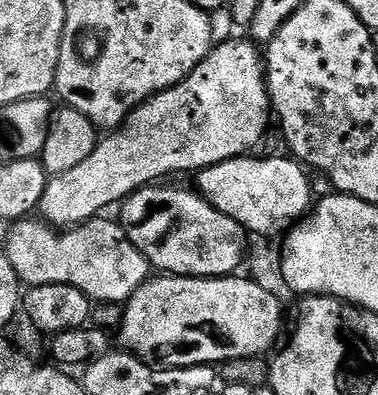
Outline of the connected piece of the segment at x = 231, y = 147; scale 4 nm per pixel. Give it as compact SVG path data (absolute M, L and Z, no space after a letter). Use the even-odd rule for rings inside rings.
M245 40L218 43L186 80L142 102L125 121L106 131L80 159L70 163L73 164L70 168L68 165L60 174L50 175L41 194L40 219L50 226L65 230L94 219L112 204L120 205L132 192L138 192L154 182L164 181L161 179L172 172L196 174L202 168L210 168L219 162L252 153L256 149L253 147L264 138L269 128L271 99L262 49L256 43Z

